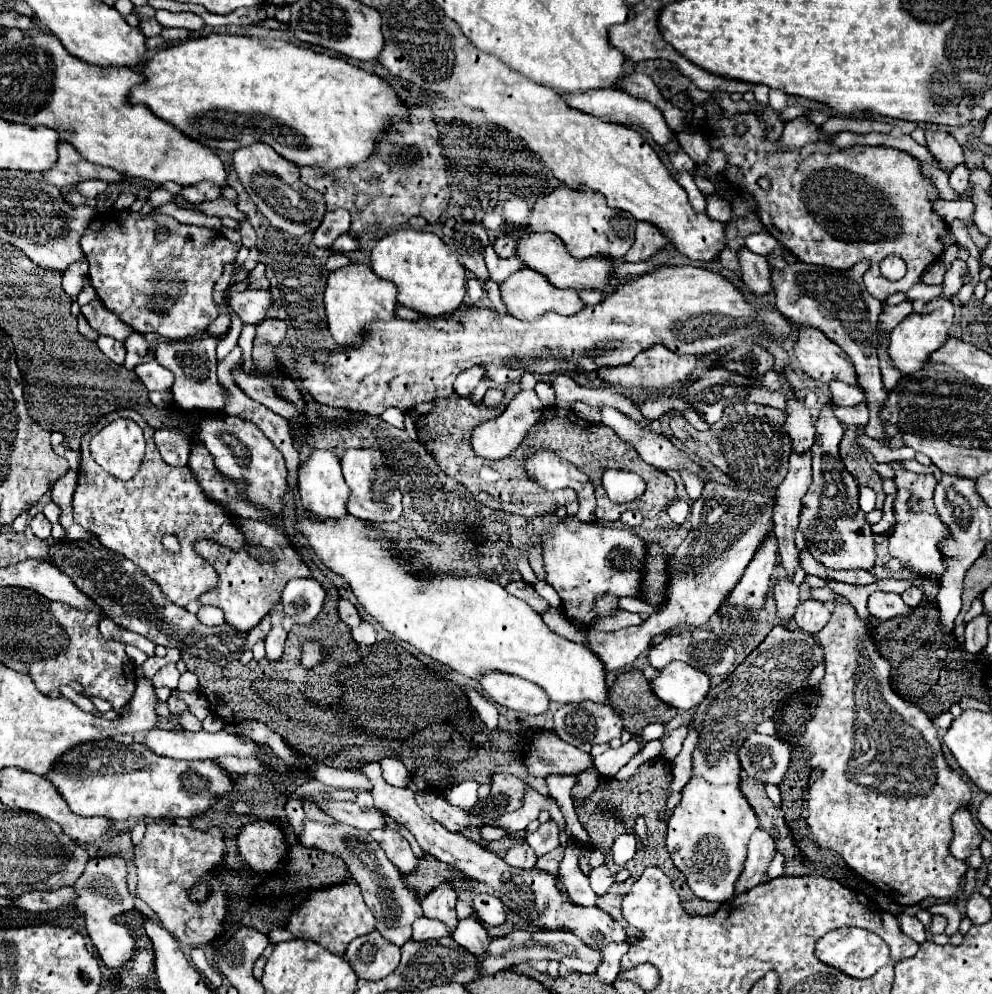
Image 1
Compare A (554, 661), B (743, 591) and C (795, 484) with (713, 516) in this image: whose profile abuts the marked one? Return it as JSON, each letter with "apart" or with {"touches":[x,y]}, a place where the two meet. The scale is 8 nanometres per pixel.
{"A":{"touches":[597,657]},"B":{"touches":[750,561]},"C":{"touches":[771,514]}}

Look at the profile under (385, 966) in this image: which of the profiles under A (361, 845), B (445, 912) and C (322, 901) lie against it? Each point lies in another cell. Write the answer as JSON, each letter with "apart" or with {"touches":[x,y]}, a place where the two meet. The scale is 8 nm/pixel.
{"A":{"touches":[385,938]},"B":"apart","C":{"touches":[355,938]}}

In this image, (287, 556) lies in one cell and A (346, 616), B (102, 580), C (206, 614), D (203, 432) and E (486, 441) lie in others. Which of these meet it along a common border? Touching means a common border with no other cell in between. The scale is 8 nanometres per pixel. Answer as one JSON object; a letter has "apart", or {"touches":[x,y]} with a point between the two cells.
{"A":"apart","B":{"touches":[250,629]},"C":{"touches":[219,609]},"D":{"touches":[274,527]},"E":"apart"}

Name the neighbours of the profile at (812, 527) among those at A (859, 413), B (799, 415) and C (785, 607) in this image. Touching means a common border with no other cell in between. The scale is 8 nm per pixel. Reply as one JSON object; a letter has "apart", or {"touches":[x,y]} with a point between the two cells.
{"A":{"touches":[837,418]},"B":{"touches":[815,437]},"C":"apart"}

